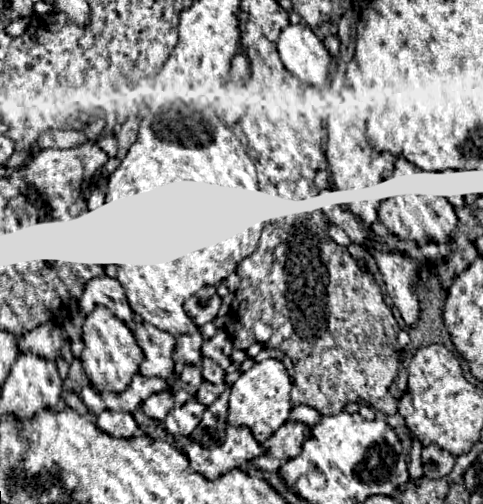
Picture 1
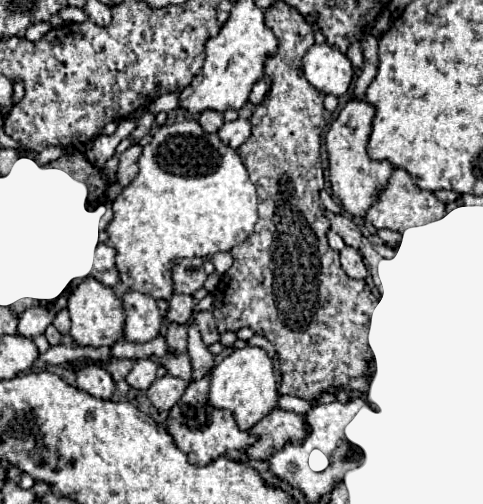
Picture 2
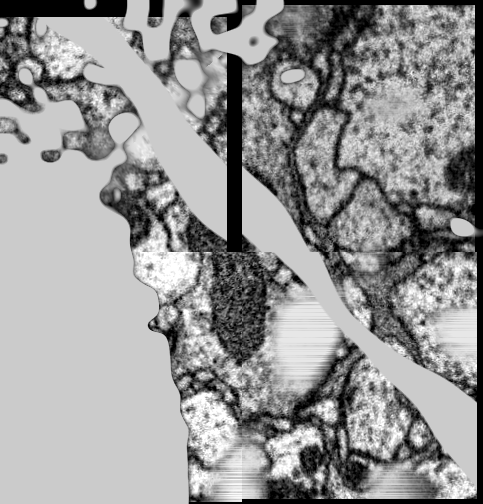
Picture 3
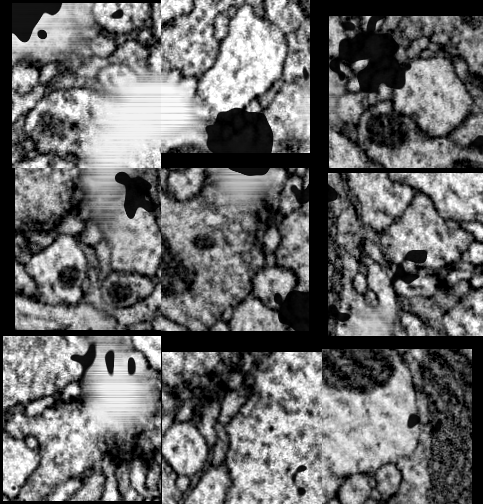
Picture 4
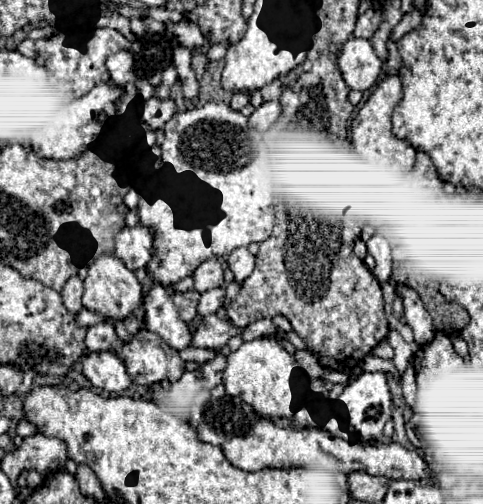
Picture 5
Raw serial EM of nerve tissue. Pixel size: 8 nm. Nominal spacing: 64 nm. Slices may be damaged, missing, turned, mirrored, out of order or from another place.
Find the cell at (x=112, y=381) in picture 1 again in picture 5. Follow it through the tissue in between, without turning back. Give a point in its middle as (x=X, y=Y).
(x=112, y=291)

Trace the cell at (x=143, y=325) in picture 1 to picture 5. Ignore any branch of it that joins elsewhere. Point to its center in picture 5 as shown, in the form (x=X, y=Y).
(x=160, y=315)

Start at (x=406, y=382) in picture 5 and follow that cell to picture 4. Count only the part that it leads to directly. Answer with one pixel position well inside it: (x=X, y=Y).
(x=103, y=253)

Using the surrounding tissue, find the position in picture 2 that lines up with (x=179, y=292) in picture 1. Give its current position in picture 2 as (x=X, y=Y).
(x=166, y=254)

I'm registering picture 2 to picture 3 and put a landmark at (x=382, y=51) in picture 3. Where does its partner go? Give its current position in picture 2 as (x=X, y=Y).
(x=417, y=41)

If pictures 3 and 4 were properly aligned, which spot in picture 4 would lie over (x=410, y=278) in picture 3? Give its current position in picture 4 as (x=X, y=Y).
(x=467, y=300)

